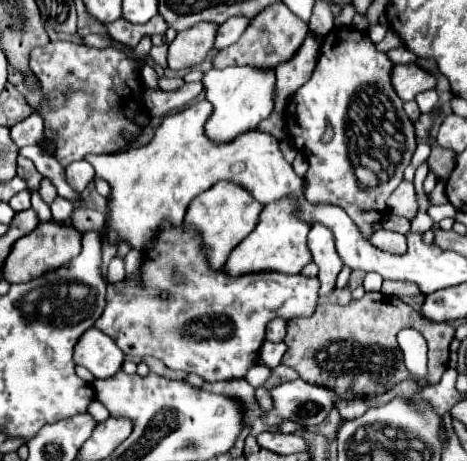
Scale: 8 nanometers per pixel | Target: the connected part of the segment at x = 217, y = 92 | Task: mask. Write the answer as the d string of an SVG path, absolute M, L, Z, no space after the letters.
M226 68L226 70L208 70L202 76L206 90L206 100L214 106L214 112L204 124L204 134L218 144L228 144L244 132L254 130L264 118L272 112L274 98L274 72L256 70L256 68Z

